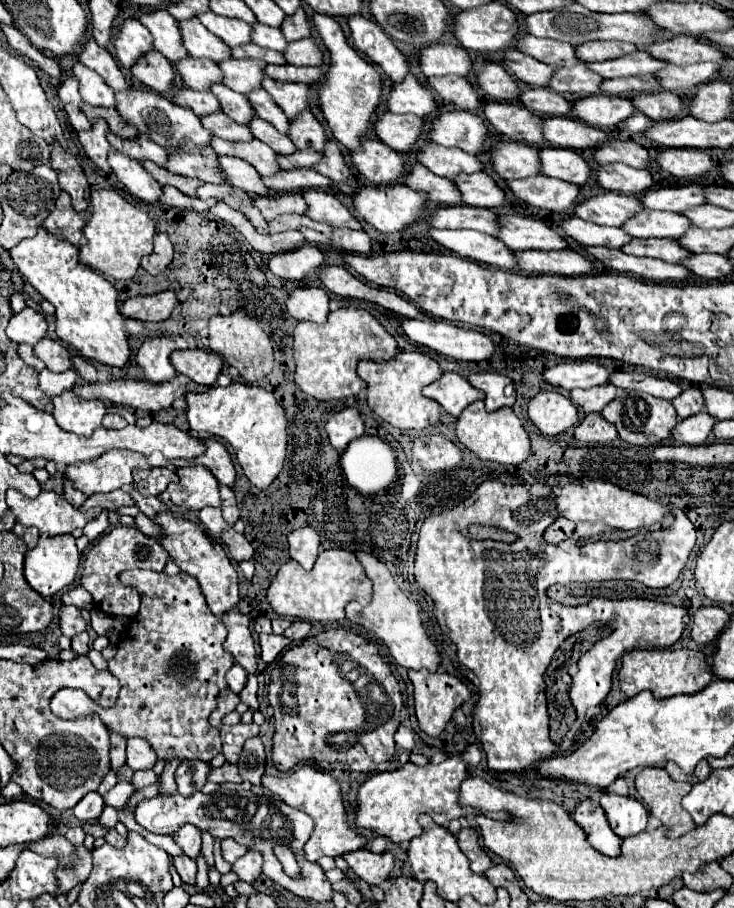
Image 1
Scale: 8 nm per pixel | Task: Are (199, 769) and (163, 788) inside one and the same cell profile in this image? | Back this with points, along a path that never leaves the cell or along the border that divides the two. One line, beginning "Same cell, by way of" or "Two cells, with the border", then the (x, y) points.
Two cells, with the border (178, 793), (177, 784), (175, 781), (175, 773), (177, 767), (182, 763), (182, 760)

